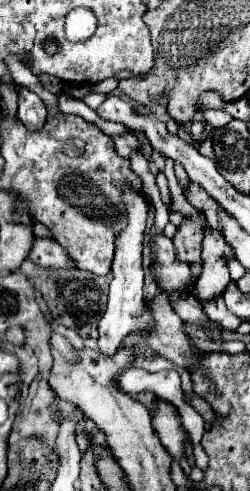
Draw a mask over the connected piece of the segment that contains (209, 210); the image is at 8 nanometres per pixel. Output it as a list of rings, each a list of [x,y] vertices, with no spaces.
[[[191,183],[191,185],[189,185],[187,201],[189,201],[195,209],[199,209],[199,211],[203,211],[203,213],[205,213],[207,223],[209,223],[213,229],[221,231],[221,225],[217,223],[217,213],[215,213],[215,209],[213,209],[213,203],[217,203],[217,201],[215,201],[213,197],[209,197],[209,195],[205,193],[205,189],[203,189],[203,187],[199,187],[197,183]]]

